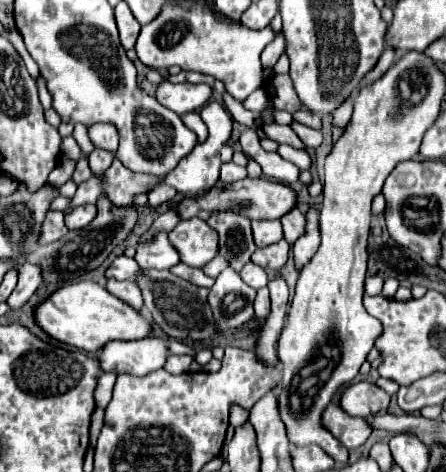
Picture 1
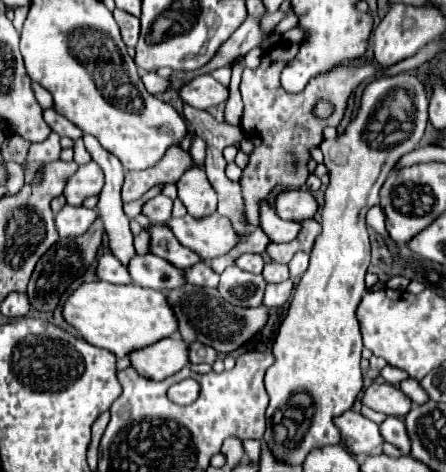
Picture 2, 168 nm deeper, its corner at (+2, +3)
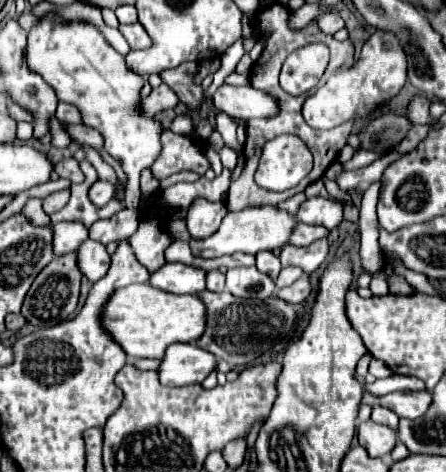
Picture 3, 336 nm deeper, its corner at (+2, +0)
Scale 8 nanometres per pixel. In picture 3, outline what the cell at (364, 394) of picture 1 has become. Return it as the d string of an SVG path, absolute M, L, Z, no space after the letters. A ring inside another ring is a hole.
M396 391L396 393L382 395L378 403L394 411L398 417L418 419L426 413L426 407L430 407L430 393L428 391Z

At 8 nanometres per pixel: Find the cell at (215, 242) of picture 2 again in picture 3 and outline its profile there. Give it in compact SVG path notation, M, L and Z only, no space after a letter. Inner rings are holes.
M258 207L258 209L244 209L238 213L226 213L222 219L220 229L206 237L206 239L194 239L190 237L190 249L198 257L222 257L222 255L232 255L232 253L258 253L264 249L278 249L288 243L290 231L296 223L296 217L290 217L284 211L278 211L276 207Z

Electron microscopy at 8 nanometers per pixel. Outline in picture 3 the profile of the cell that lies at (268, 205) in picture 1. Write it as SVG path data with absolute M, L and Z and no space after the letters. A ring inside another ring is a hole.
M312 197L300 205L296 219L308 225L322 225L334 229L342 221L342 205L338 205L332 199Z

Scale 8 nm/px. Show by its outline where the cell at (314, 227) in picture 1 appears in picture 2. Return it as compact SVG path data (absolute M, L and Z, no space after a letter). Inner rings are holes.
M298 252L298 254L292 258L292 262L288 264L288 268L290 268L290 278L292 278L292 280L300 278L300 276L306 272L306 268L308 268L308 254Z

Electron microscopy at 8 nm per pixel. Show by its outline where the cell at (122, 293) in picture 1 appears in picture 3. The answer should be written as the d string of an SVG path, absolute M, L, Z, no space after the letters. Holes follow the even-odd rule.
M86 239L86 243L82 243L78 249L78 267L88 277L88 281L96 283L102 279L110 269L110 255L106 253L106 247L98 241Z

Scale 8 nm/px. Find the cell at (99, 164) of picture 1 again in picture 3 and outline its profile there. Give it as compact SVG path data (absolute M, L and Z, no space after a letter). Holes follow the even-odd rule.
M98 179L88 191L88 197L96 207L104 207L112 199L112 195L114 195L114 185L104 179Z

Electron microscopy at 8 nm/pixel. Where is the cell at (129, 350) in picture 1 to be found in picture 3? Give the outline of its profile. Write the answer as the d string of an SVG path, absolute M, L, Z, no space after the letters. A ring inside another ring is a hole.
M174 343L166 349L156 371L162 385L188 385L202 383L214 365L216 357L194 343Z

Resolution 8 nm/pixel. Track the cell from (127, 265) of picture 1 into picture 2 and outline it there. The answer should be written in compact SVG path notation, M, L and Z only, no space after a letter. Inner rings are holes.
M154 254L134 256L132 262L128 264L128 272L134 284L154 290L170 290L186 284L186 278L182 276L184 270L176 268L174 264Z

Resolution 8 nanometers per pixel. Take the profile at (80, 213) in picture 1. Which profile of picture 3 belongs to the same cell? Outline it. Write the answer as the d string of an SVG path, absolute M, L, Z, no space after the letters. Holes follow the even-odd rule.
M82 221L54 223L54 255L76 251L88 239L88 227Z

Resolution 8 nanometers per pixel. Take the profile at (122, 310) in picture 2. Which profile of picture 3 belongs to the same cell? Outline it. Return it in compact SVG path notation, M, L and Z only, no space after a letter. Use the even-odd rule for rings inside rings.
M128 285L128 287L116 289L108 297L108 301L104 303L102 313L100 313L100 323L102 323L104 331L112 337L112 341L116 341L128 357L132 357L132 359L144 359L144 357L146 359L162 359L168 345L196 341L198 335L202 335L202 331L204 331L206 319L204 319L204 307L196 295L174 295L174 293L158 291L150 285Z

